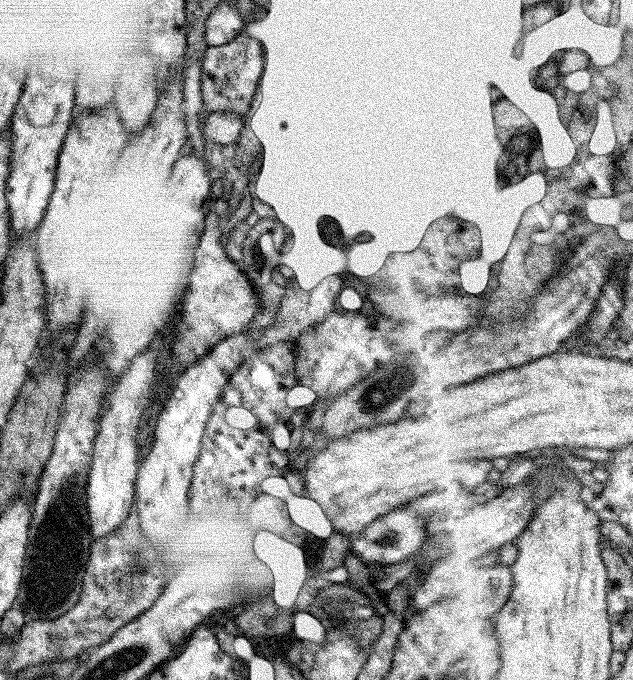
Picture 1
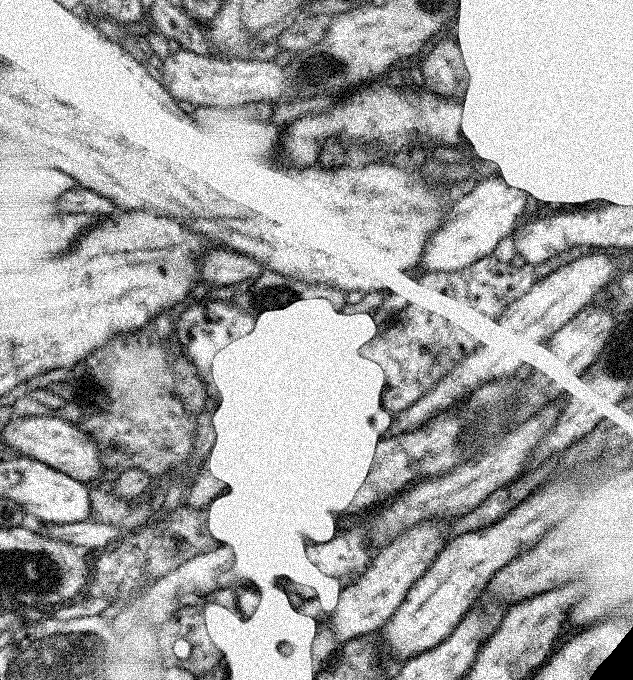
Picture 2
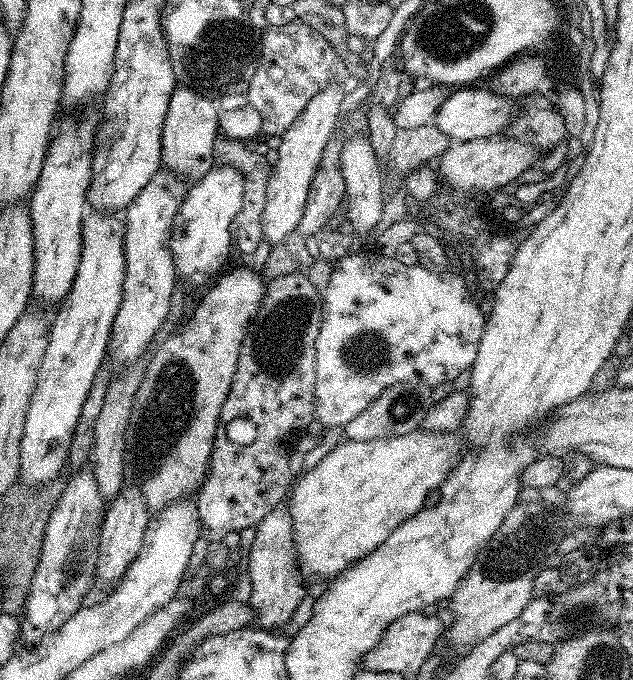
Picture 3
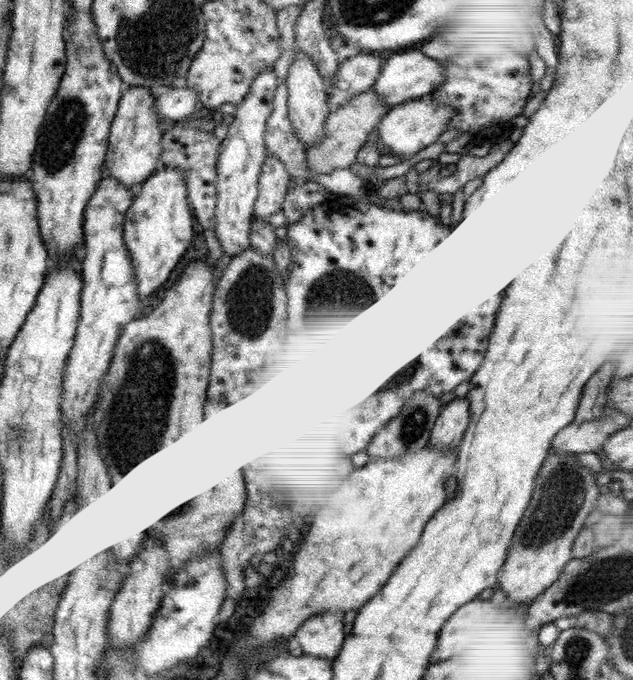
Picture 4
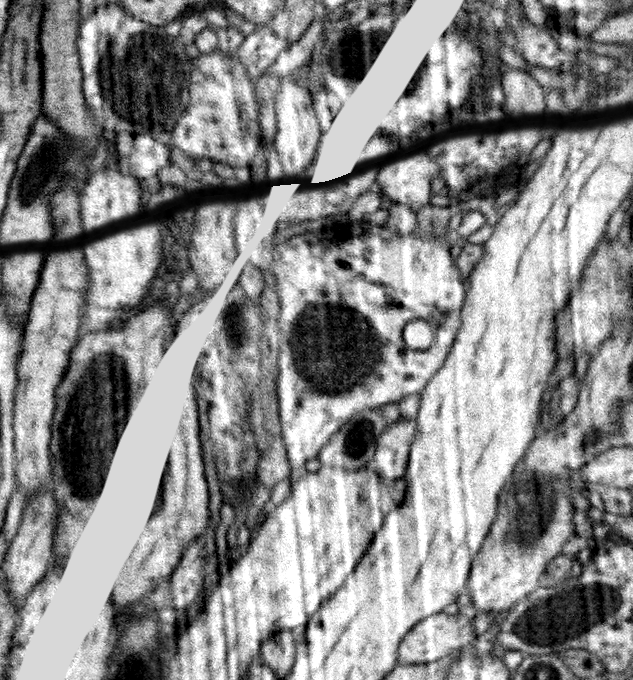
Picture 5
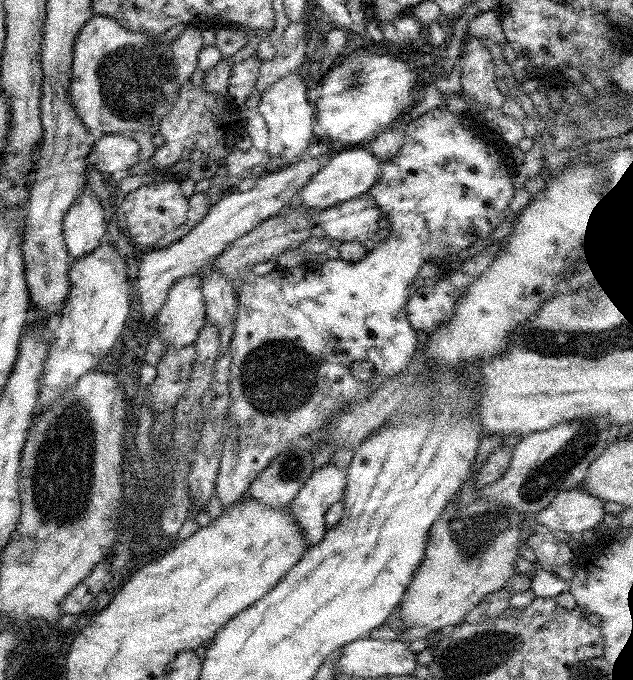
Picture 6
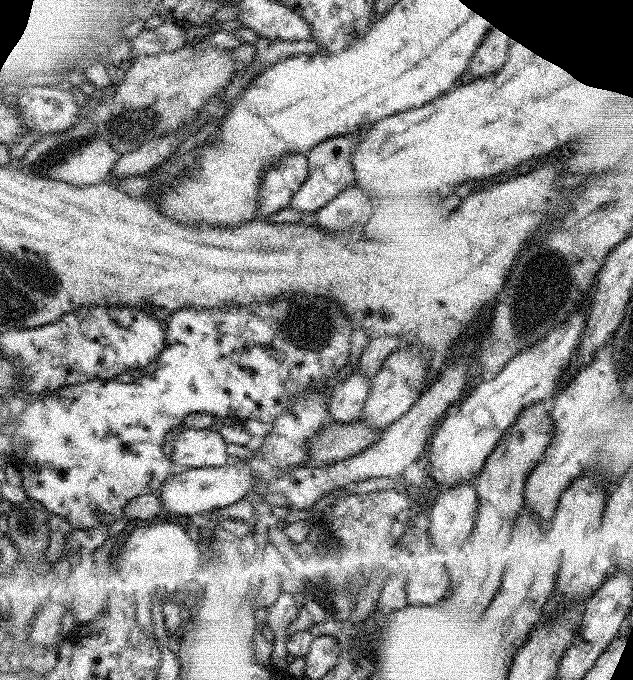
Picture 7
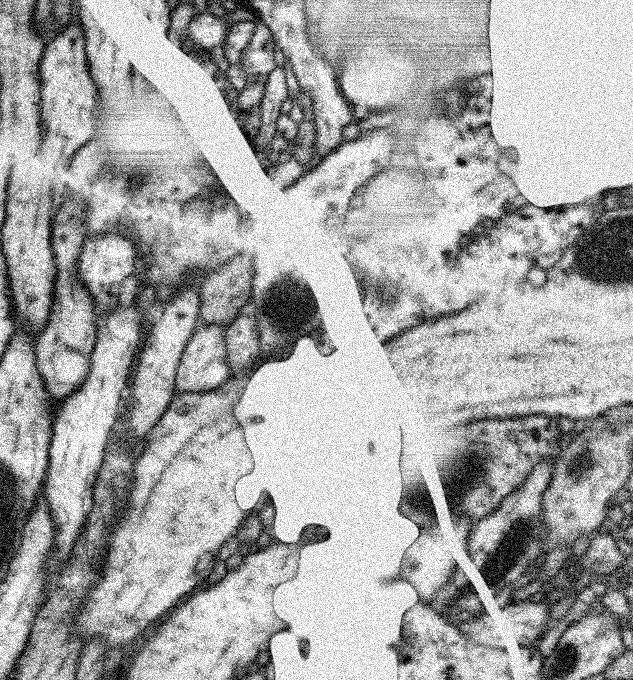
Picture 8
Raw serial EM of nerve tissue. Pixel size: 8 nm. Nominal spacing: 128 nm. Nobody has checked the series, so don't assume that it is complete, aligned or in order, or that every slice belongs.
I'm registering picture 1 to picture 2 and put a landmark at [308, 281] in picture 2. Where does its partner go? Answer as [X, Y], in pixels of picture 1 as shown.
[358, 441]

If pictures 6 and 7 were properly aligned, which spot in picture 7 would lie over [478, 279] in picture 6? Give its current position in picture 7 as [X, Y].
[86, 358]

